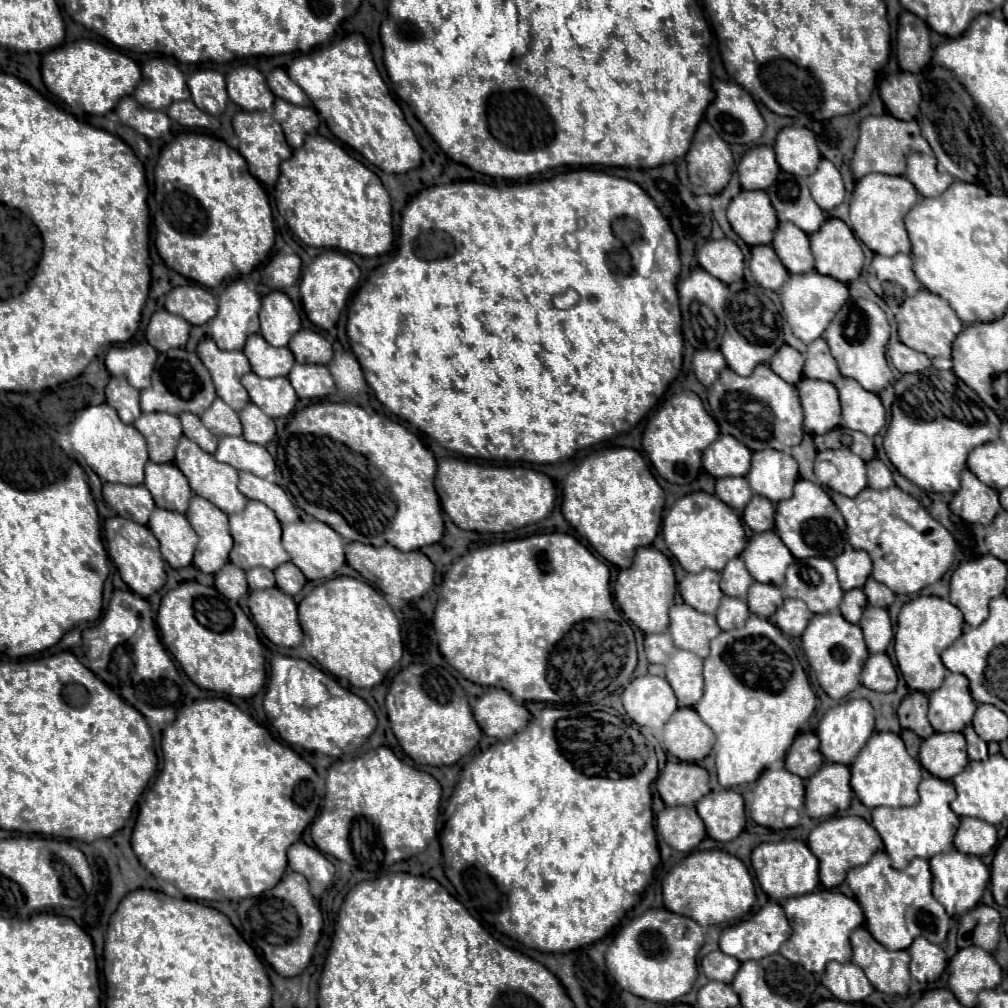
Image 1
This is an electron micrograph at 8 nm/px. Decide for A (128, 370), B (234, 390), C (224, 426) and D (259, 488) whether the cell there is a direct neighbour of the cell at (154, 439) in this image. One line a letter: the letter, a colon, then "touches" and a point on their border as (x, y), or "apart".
A: apart
B: apart
C: apart
D: apart

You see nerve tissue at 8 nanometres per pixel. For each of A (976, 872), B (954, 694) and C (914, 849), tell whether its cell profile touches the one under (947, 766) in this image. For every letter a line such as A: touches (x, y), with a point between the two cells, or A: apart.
A: apart
B: touches (948, 732)
C: touches (937, 777)

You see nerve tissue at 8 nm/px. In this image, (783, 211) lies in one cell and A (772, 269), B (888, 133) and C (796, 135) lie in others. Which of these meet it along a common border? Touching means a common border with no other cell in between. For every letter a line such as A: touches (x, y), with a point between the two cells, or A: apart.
A: apart
B: apart
C: touches (792, 174)

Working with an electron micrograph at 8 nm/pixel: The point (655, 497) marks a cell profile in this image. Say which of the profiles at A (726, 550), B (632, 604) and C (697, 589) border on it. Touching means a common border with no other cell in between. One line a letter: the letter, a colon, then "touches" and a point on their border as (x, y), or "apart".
A: touches (661, 520)
B: touches (634, 556)
C: apart

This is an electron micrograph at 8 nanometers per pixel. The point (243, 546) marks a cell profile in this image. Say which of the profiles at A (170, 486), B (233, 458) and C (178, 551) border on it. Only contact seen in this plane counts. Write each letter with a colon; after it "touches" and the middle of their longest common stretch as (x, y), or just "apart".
A: apart
B: apart
C: apart

